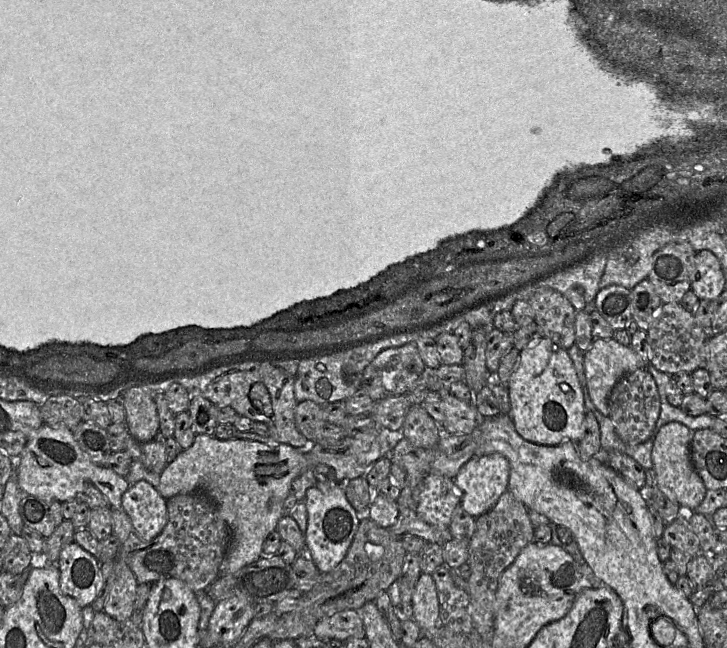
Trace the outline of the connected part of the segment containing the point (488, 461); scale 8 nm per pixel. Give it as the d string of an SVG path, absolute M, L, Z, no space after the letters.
M492 453L472 457L453 480L460 505L475 519L483 515L508 490L509 476L510 464L505 456Z

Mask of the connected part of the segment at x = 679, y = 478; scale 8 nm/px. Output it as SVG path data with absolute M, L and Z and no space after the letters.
M669 422L663 425L654 439L651 457L655 485L680 507L695 510L703 501L708 490L691 462L692 433L691 429L679 422Z

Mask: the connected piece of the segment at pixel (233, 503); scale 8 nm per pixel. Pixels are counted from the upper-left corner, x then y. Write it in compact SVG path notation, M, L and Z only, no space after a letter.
M196 434L192 446L182 450L174 461L166 465L160 475L158 491L165 499L169 499L178 494L205 489L231 533L230 543L220 566L220 576L225 576L234 574L261 558L265 539L272 531L277 530L278 522L283 516L283 504L292 491L293 480L314 467L316 466L309 460L306 451L286 444L261 443L239 438L219 440L214 436Z

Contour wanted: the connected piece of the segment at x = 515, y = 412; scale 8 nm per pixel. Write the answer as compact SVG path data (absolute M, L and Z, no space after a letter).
M542 337L520 351L519 364L512 373L507 388L510 400L509 415L517 433L525 440L555 446L566 441L578 442L584 435L586 408L583 390L567 350L552 339Z

